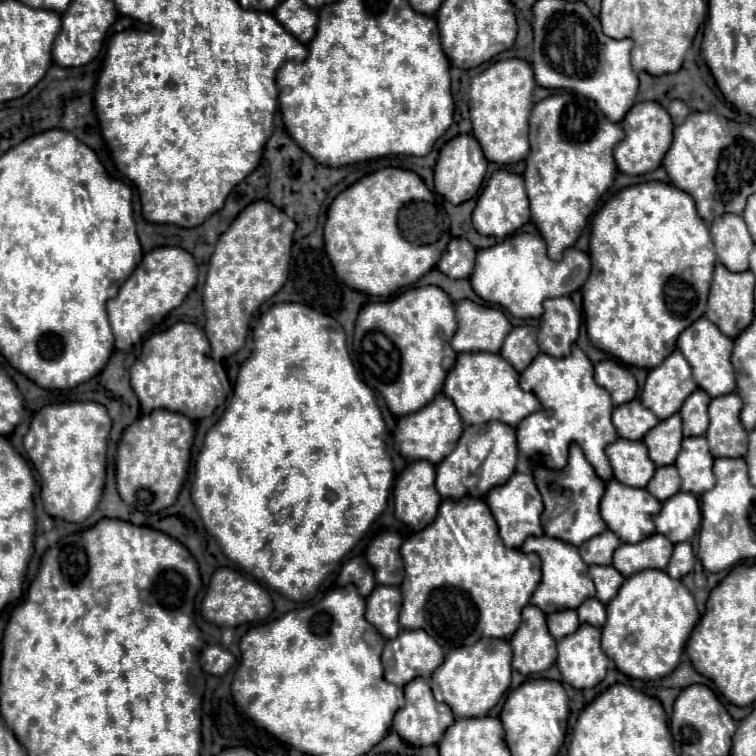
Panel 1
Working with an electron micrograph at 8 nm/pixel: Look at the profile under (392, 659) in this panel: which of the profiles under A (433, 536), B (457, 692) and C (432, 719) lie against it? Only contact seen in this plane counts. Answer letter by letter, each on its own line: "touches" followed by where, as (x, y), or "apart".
A: touches (429, 636)
B: touches (438, 666)
C: touches (415, 678)

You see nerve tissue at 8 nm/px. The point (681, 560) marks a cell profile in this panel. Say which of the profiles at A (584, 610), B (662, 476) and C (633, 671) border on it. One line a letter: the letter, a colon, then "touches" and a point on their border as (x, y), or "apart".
A: apart
B: apart
C: touches (672, 576)

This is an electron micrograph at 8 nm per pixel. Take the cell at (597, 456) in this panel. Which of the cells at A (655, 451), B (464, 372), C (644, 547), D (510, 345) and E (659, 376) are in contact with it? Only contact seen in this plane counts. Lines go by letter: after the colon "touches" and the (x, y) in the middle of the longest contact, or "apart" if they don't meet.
A: apart
B: touches (534, 395)
C: apart
D: touches (529, 363)
E: apart

